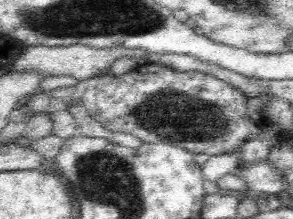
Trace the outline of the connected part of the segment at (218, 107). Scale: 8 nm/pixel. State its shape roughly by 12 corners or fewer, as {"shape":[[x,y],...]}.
{"shape":[[147,63],[39,92],[29,113],[79,99],[111,132],[191,154],[259,136],[246,96],[199,71]]}

